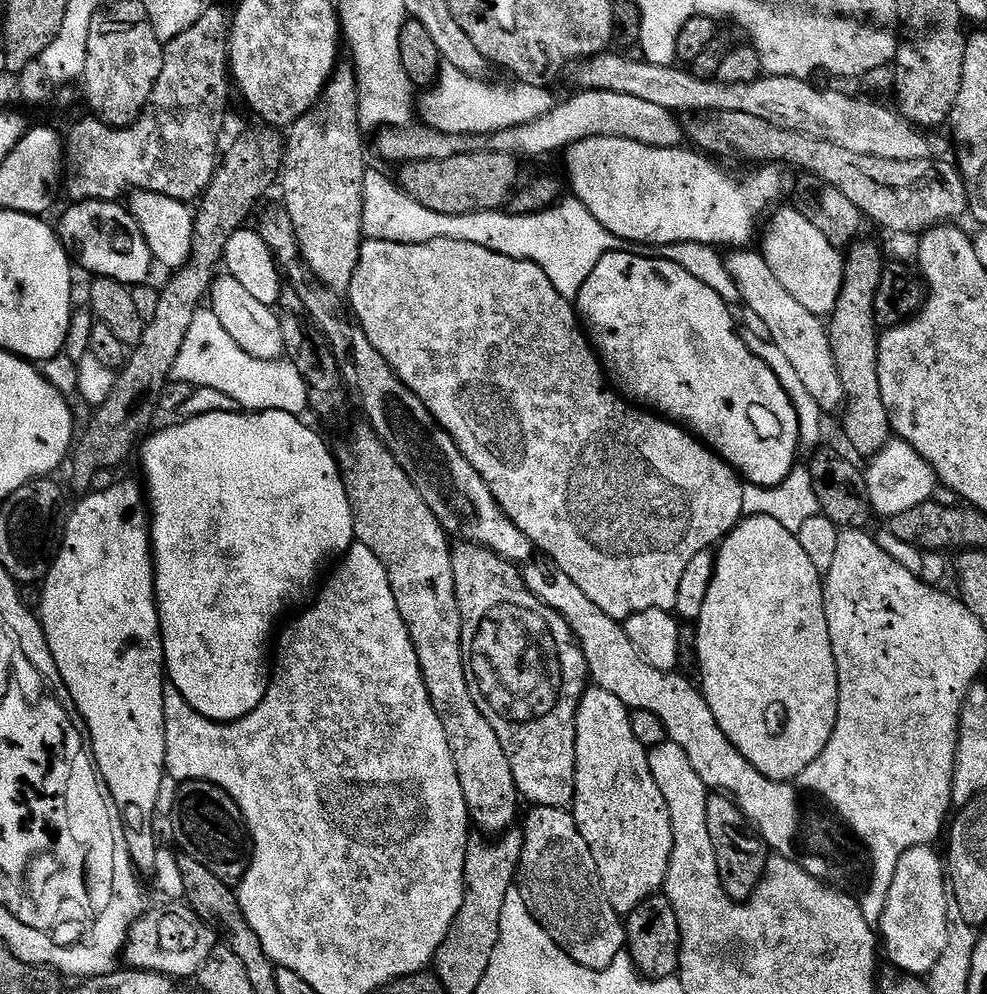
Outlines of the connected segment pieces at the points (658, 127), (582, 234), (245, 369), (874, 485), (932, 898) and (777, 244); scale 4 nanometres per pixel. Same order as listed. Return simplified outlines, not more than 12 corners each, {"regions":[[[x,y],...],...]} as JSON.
{"regions":[[[580,90],[542,118],[489,136],[388,126],[376,152],[407,162],[467,152],[521,161],[594,136],[678,148],[662,106]],[[365,171],[369,240],[474,242],[529,260],[575,301],[590,270],[634,245],[582,201],[529,216],[438,214]],[[197,310],[171,379],[249,412],[309,411],[291,360],[250,358]],[[905,440],[871,457],[873,513],[891,518],[933,499],[936,471]],[[898,858],[878,925],[893,969],[927,977],[946,950],[946,864]],[[795,206],[762,232],[774,278],[810,314],[831,317],[841,249]]]}

